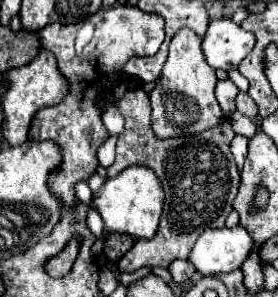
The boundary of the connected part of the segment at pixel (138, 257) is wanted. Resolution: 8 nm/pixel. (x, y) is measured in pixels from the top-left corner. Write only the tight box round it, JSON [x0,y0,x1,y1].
[107,89,239,273]

